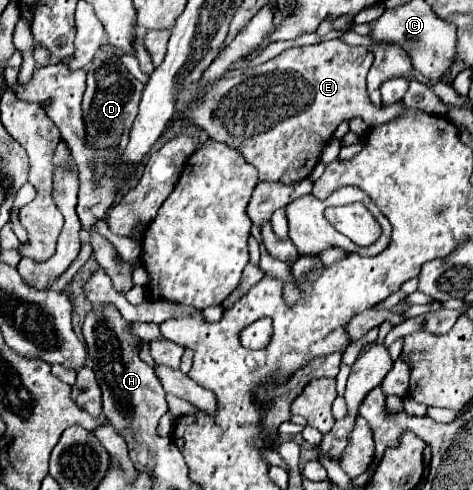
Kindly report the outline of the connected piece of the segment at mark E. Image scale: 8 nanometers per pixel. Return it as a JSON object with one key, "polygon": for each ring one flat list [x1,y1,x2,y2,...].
{"polygon":[[340,40,320,42,318,46,314,44,314,46,290,48,264,64,230,70,226,76,218,80,218,84,206,90,206,98,202,98,202,104,194,106,194,110,190,110,186,118,192,124,206,130,212,140,226,142,236,150,242,150,246,162,258,168,260,178,264,182,280,182,292,186,310,176,310,172,320,160,320,154,328,138,334,134,334,130,342,120,360,116,368,126,374,126,374,124,386,124,410,110,406,108,404,102,396,102,390,106,386,104,374,106,370,102,366,94,366,74,372,66,372,60,374,54,368,48,348,46]]}

